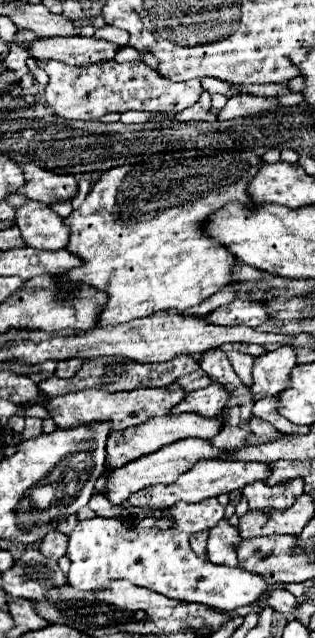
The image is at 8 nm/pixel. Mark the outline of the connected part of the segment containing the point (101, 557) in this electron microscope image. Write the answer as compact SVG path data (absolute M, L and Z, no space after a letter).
M217 498L197 504L179 502L163 512L165 516L161 518L91 518L79 522L69 534L69 584L79 590L99 590L105 588L109 580L125 578L135 586L149 588L167 598L197 602L219 610L253 604L263 594L267 582L259 574L211 564L209 560L201 560L189 546L193 532L209 530L223 518L225 508Z

